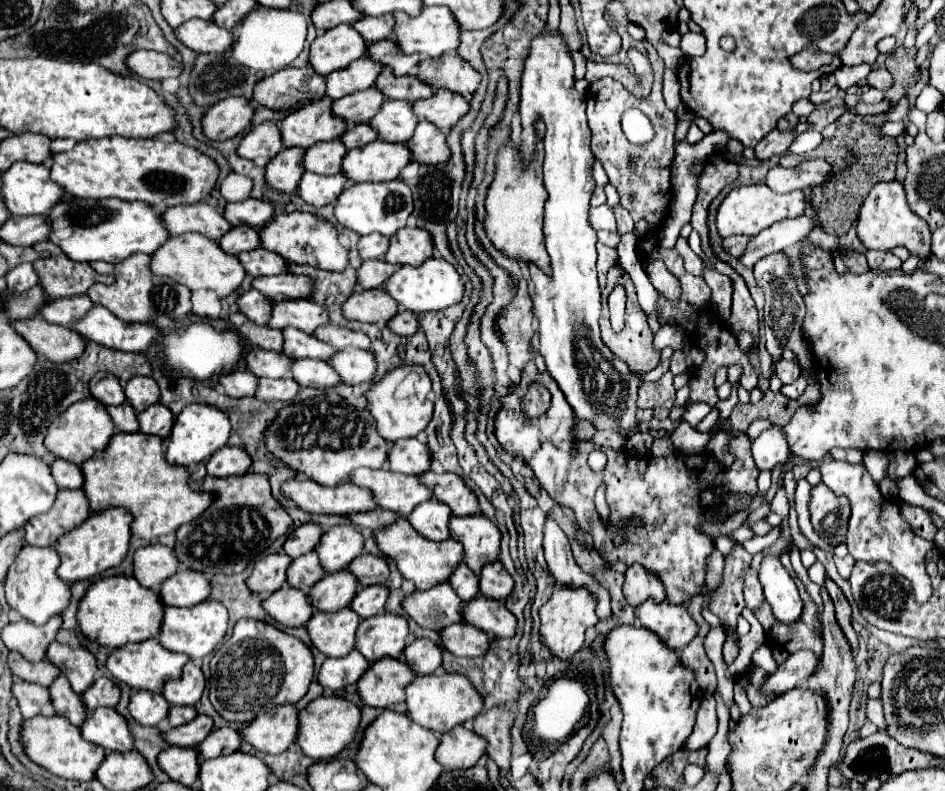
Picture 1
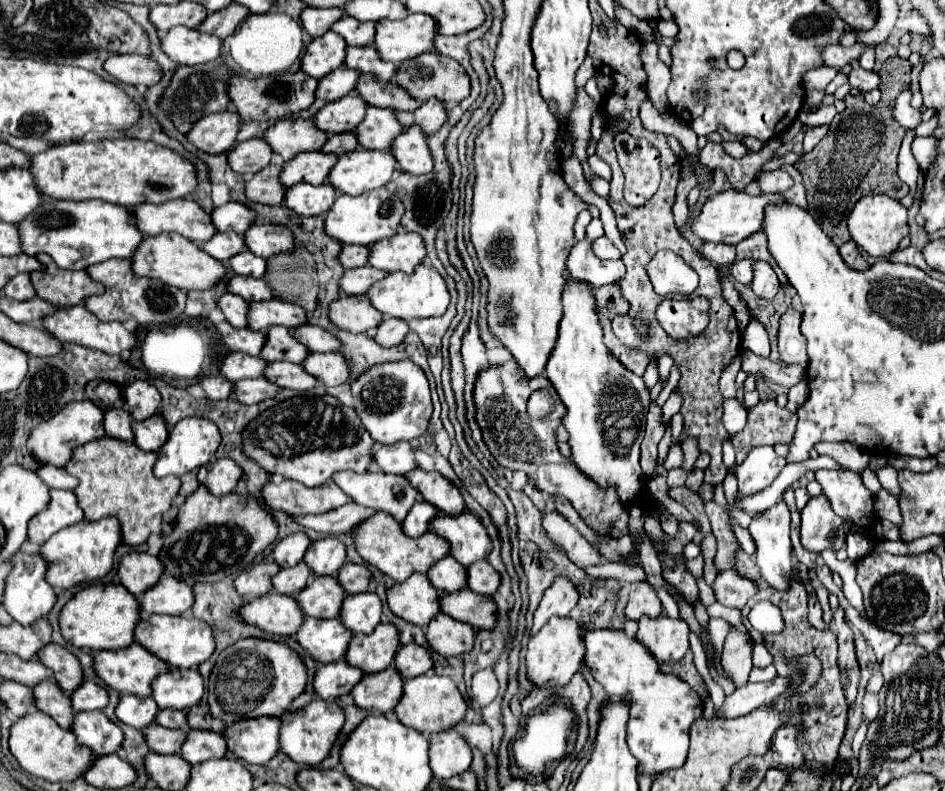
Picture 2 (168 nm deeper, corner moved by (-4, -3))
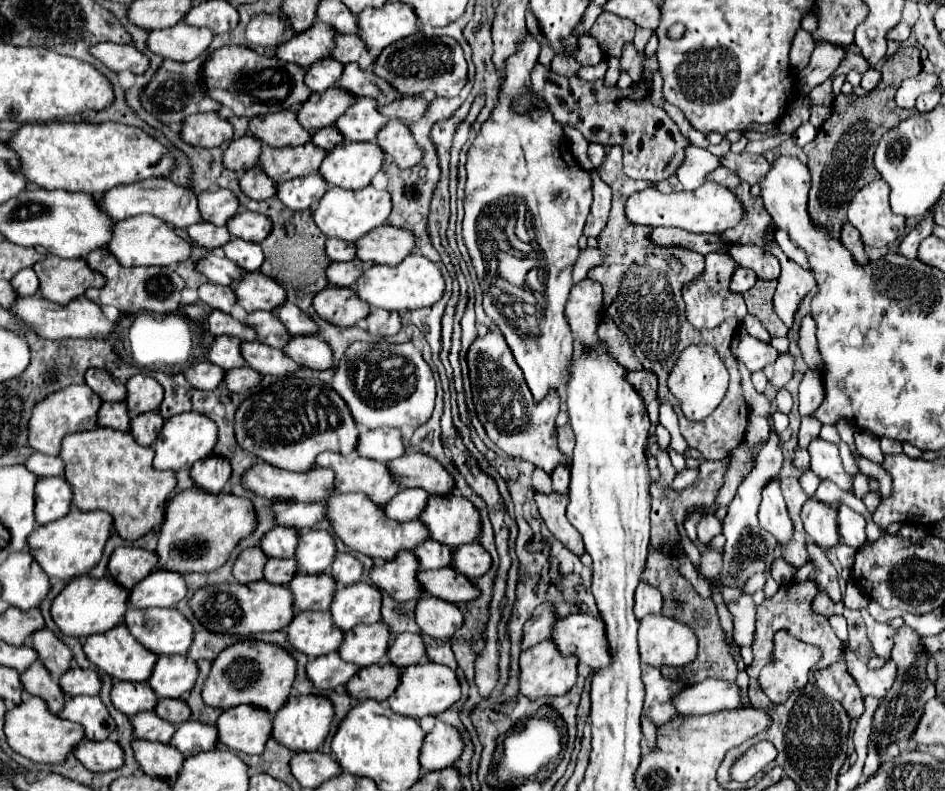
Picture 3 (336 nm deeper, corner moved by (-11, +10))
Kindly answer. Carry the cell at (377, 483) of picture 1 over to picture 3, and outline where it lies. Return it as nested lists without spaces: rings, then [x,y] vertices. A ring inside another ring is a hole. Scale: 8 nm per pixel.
[[[321,453],[317,459],[315,459],[315,465],[317,467],[329,467],[333,469],[335,473],[335,489],[340,493],[349,493],[361,491],[373,501],[373,503],[387,503],[393,495],[397,495],[397,491],[401,489],[397,479],[391,475],[391,471],[387,469],[385,463],[379,463],[379,461],[373,461],[373,459],[365,459],[361,455],[351,455],[351,457],[345,457],[345,455],[337,455],[337,453]]]

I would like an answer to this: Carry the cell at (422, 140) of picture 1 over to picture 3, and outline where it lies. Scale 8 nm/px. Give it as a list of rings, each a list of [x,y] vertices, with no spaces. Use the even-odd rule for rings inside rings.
[[[399,119],[387,121],[387,127],[383,127],[383,131],[377,135],[377,145],[385,153],[385,162],[388,162],[389,155],[399,169],[415,167],[423,157],[423,151],[411,137],[409,127],[405,127]]]

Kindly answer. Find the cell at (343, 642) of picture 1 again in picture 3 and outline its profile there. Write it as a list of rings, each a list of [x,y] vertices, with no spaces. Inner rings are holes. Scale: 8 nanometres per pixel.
[[[301,611],[289,623],[287,639],[297,651],[309,657],[321,657],[339,649],[343,633],[331,623],[329,611]]]

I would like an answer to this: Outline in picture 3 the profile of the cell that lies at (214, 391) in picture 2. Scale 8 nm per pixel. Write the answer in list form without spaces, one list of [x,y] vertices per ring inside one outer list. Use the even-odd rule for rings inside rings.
[[[207,361],[187,367],[183,371],[183,375],[191,387],[201,389],[201,391],[213,391],[223,381],[223,369],[207,363]]]

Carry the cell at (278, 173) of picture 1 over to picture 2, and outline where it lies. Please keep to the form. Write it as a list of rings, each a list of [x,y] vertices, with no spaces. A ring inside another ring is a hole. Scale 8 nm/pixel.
[[[268,164],[264,170],[254,174],[250,182],[246,182],[246,196],[250,202],[282,204],[286,188],[280,184],[280,168],[282,164]]]

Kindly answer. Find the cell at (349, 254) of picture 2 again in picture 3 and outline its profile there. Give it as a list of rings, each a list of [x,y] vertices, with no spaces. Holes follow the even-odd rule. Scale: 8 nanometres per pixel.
[[[327,239],[325,251],[327,251],[327,257],[331,261],[351,261],[351,259],[355,259],[355,247],[353,247],[353,243],[347,243],[347,241]]]

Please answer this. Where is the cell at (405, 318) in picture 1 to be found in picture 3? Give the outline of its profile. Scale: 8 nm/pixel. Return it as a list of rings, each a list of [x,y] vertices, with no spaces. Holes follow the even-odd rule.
[[[373,309],[365,321],[367,321],[367,331],[371,335],[379,335],[379,337],[395,335],[401,329],[401,317],[397,311]]]

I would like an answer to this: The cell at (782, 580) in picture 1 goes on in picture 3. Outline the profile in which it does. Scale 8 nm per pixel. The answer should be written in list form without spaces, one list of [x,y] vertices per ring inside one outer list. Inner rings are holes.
[[[779,477],[771,479],[771,483],[767,483],[767,487],[763,487],[759,521],[761,521],[763,529],[767,529],[769,533],[773,533],[777,537],[779,543],[787,543],[793,535],[793,523],[789,519],[787,505],[781,495]]]

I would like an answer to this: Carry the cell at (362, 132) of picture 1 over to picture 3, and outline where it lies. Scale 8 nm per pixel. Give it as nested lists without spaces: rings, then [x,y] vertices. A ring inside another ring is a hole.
[[[325,127],[325,129],[319,129],[313,133],[311,137],[311,143],[315,143],[319,149],[325,149],[325,151],[331,151],[335,145],[343,143],[343,135],[339,131],[335,131],[337,127]]]

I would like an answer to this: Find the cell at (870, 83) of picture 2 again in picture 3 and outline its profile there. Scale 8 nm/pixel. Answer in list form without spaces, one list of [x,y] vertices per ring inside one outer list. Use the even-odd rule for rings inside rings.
[[[851,49],[845,53],[845,57],[841,59],[841,63],[839,63],[839,67],[835,69],[835,73],[831,75],[831,79],[837,79],[839,75],[845,75],[845,73],[849,73],[849,71],[859,71],[859,73],[865,73],[869,67],[867,67],[867,61],[863,59],[863,55],[859,55],[859,53],[853,53]]]

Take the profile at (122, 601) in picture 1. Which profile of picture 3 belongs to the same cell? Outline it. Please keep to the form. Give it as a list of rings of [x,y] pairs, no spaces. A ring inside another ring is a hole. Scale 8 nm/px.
[[[83,575],[79,579],[71,579],[65,585],[65,589],[53,599],[51,617],[63,635],[73,635],[77,639],[83,639],[95,633],[105,633],[115,625],[119,625],[127,611],[127,597],[129,597],[127,591],[111,577],[95,579],[95,577]]]

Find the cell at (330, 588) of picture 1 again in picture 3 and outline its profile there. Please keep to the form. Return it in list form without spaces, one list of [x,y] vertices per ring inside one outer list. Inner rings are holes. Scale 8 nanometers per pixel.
[[[297,573],[289,583],[289,589],[293,593],[293,605],[299,611],[327,611],[327,607],[331,605],[331,595],[335,591],[335,581],[329,573]]]

